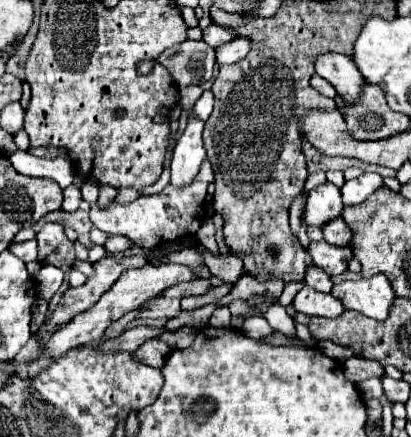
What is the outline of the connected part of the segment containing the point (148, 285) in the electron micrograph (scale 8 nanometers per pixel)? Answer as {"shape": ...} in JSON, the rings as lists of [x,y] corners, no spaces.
{"shape":[[[147,264],[143,268],[137,270],[127,270],[103,296],[101,300],[91,308],[85,310],[81,314],[77,314],[77,318],[73,318],[73,322],[69,322],[67,326],[59,328],[49,342],[45,342],[45,346],[41,348],[43,354],[41,356],[55,356],[55,354],[63,354],[75,346],[83,346],[83,344],[91,344],[93,340],[101,338],[103,330],[107,330],[107,326],[111,322],[117,322],[121,316],[125,316],[129,310],[139,308],[143,302],[147,302],[153,296],[159,296],[165,288],[179,284],[179,282],[189,282],[193,278],[199,278],[195,270],[191,270],[189,266],[183,264],[163,264],[163,266],[153,266]]]}

